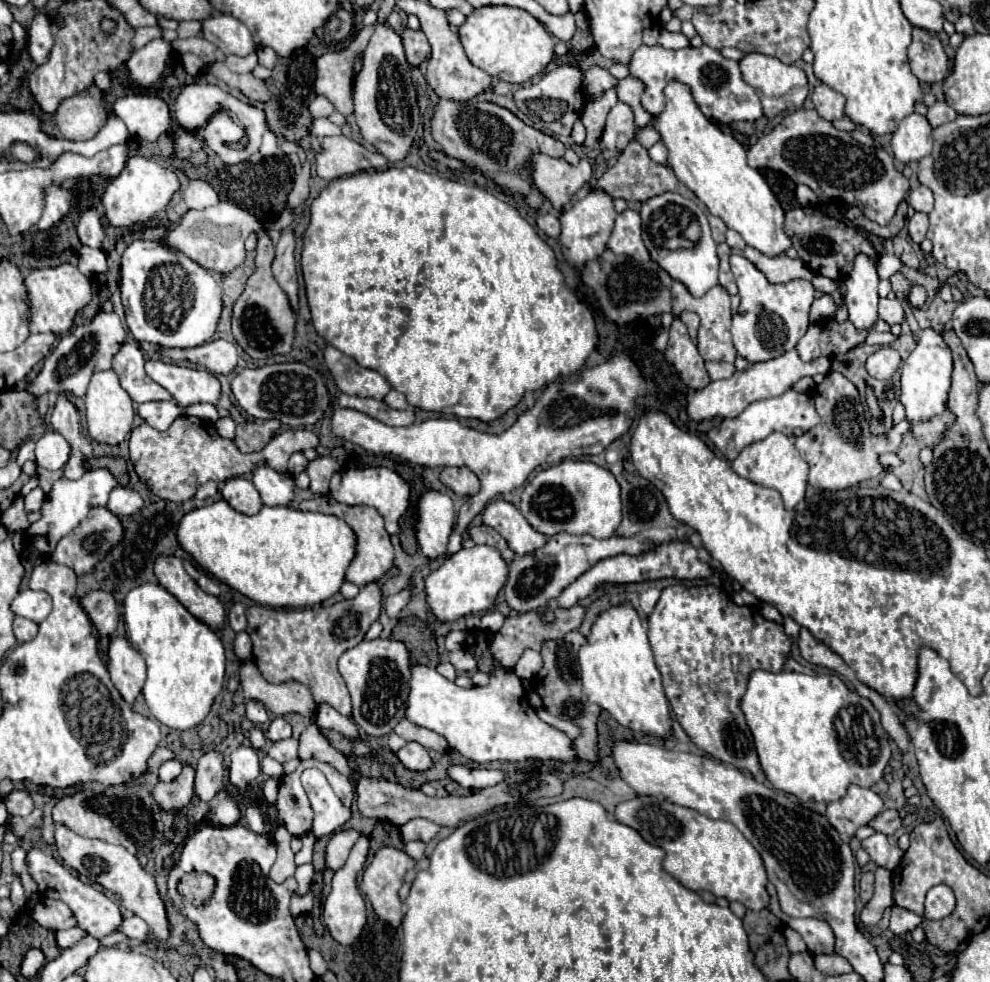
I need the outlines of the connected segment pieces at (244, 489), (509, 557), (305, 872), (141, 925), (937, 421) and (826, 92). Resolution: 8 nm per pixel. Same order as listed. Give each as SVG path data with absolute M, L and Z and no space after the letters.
M233 477L233 479L229 479L223 485L221 493L223 493L223 499L235 511L245 513L245 515L255 515L263 507L257 489L253 487L253 483L247 477Z
M487 525L471 527L471 529L469 529L469 535L471 535L471 539L473 539L477 545L491 545L491 547L495 547L495 549L503 555L503 561L505 561L507 565L513 561L515 553L509 549L507 541L505 541L497 531L493 531L491 527L487 527Z
M311 863L297 867L297 871L295 871L295 879L297 879L297 891L295 891L295 895L305 895L309 891L311 877L313 877L313 865Z
M133 915L129 919L123 919L121 931L129 939L137 939L137 941L143 941L143 943L149 939L149 927L147 927L147 923L141 917L137 917L137 915Z
M945 411L941 417L935 417L931 419L929 423L921 423L921 425L915 425L913 427L913 435L917 439L923 439L929 447L933 447L941 437L943 437L943 431L953 423L953 415L949 411Z
M817 85L811 93L811 101L817 109L817 113L827 119L827 121L833 121L833 119L843 119L843 107L845 107L845 97L837 91L833 91L831 87L827 85Z

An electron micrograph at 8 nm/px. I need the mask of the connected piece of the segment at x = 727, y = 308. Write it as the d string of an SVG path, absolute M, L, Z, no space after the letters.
M675 281L671 285L671 315L673 317L679 317L683 311L693 311L699 315L701 319L701 325L699 325L699 353L705 361L725 361L725 363L733 363L735 361L735 347L733 347L733 341L731 341L731 333L729 333L729 327L731 327L731 297L729 293L717 285L713 289L709 289L703 297L693 297L687 287L679 281Z

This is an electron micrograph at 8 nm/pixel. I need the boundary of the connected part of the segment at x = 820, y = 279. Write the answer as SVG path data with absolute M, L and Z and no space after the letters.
M813 275L811 283L813 283L813 287L815 287L815 289L819 289L819 291L823 291L823 293L837 291L837 281L827 279L827 277L823 277L823 275Z

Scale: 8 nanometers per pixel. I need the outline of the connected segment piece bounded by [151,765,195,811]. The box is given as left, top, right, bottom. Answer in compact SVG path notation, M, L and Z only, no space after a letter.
M185 765L175 781L157 783L151 791L151 797L159 803L163 811L181 811L193 797L193 779L195 771Z

